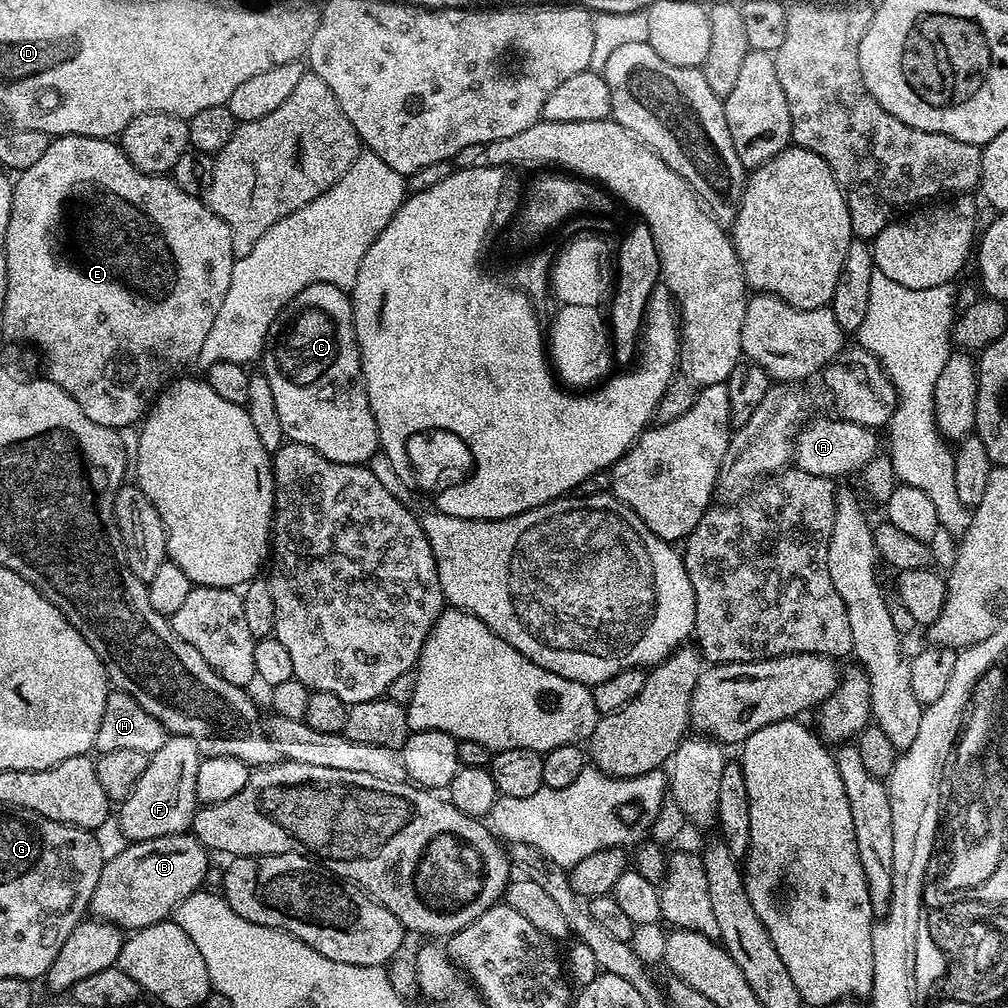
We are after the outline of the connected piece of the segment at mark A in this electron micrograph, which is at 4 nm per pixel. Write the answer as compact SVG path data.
M843 418L835 419L809 419L801 427L790 448L790 456L795 467L802 469L806 474L837 478L836 476L848 476L851 472L860 474L864 467L878 456L878 450L876 450L877 433L873 429Z

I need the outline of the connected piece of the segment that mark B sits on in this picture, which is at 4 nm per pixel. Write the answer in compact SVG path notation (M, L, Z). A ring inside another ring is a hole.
M191 834L179 836L163 836L149 840L137 840L129 843L128 848L107 857L102 866L102 874L98 874L98 886L94 886L90 912L97 920L115 924L121 930L135 930L154 926L158 922L169 919L176 907L190 894L201 891L203 876L209 863L209 851Z

